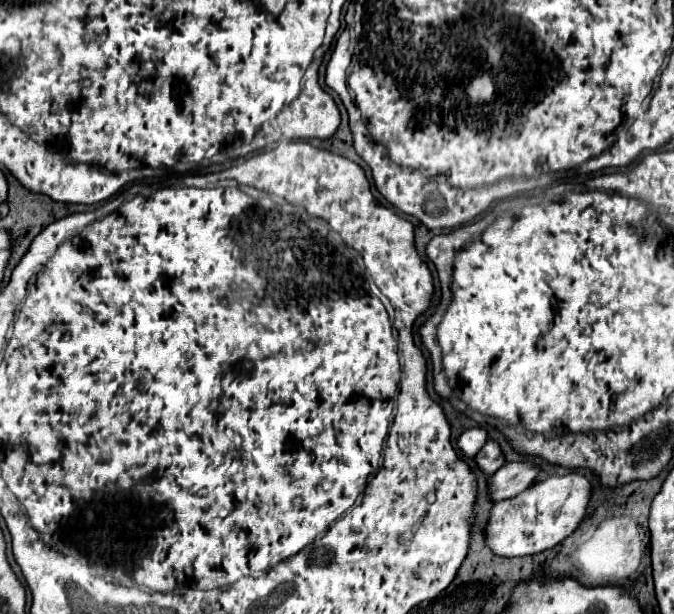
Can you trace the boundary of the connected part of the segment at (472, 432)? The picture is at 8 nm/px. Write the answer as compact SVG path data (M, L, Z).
M475 427L461 433L461 437L457 439L457 447L465 457L473 459L479 453L479 449L485 445L485 441L487 441L487 431L481 427Z

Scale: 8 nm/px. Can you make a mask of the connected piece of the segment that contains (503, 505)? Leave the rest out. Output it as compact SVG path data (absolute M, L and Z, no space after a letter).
M569 473L565 477L549 477L531 485L521 495L493 503L489 521L485 525L485 543L499 557L535 555L555 547L569 537L581 519L589 503L591 483L581 473Z

